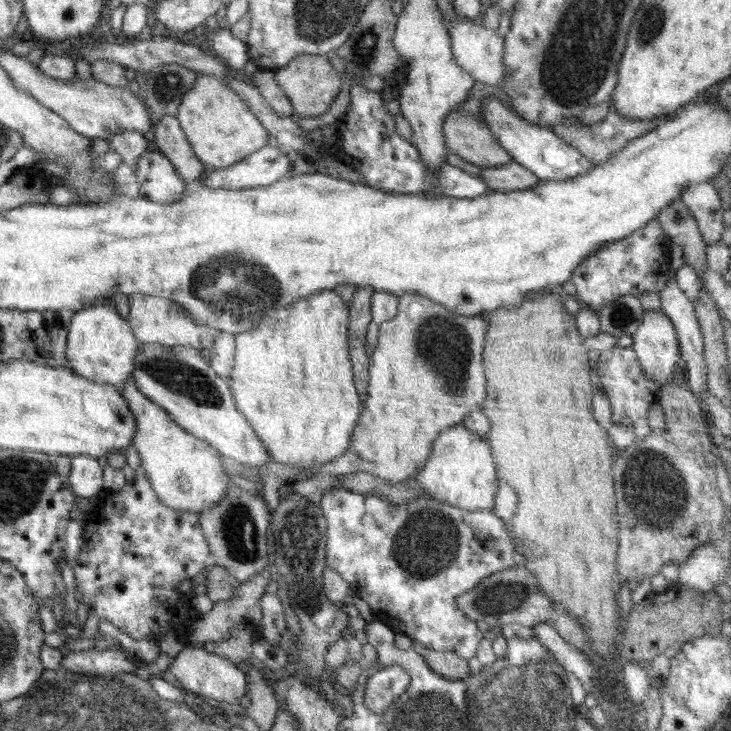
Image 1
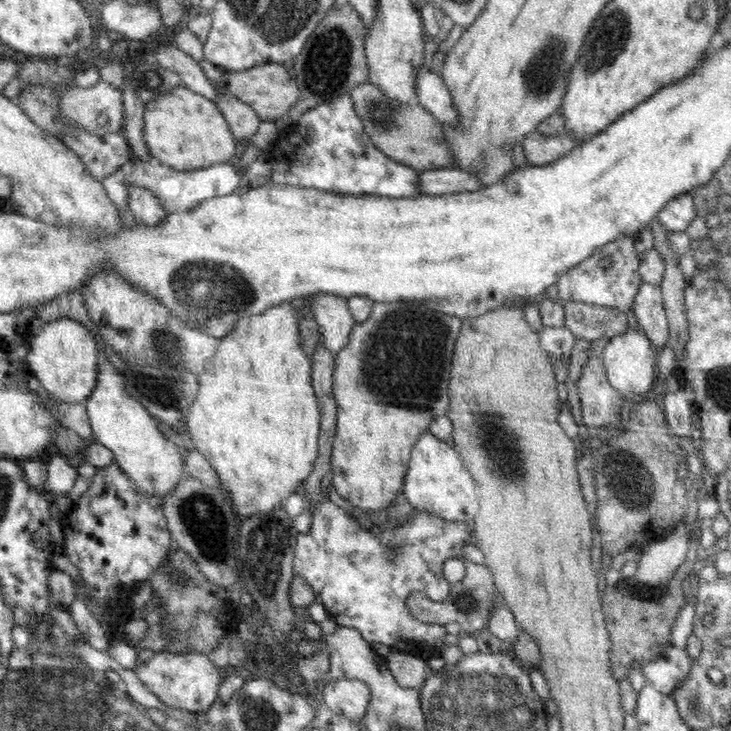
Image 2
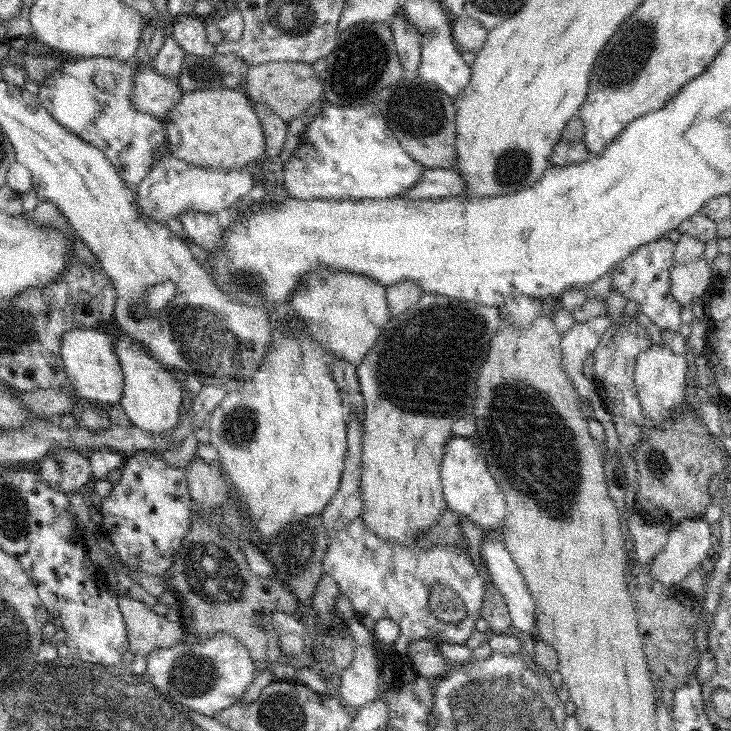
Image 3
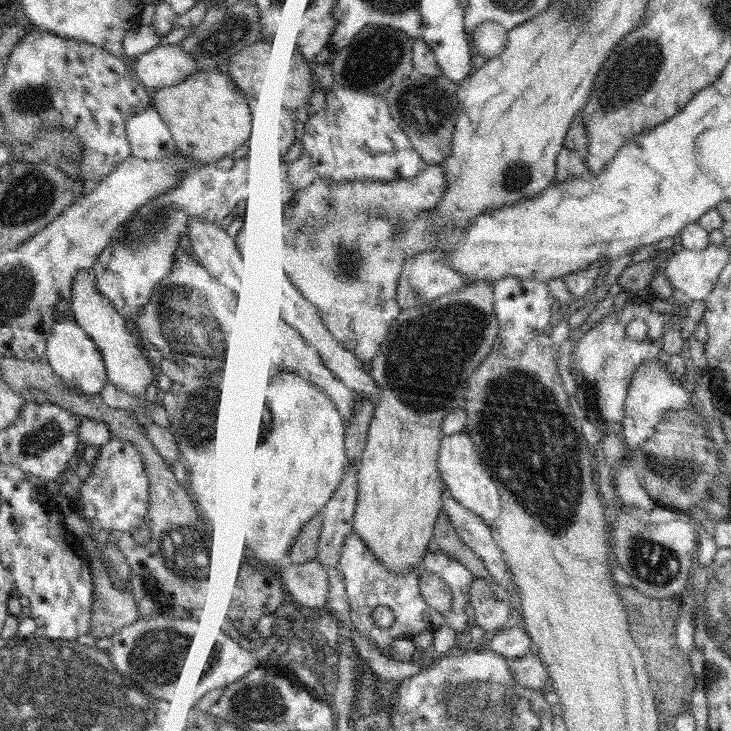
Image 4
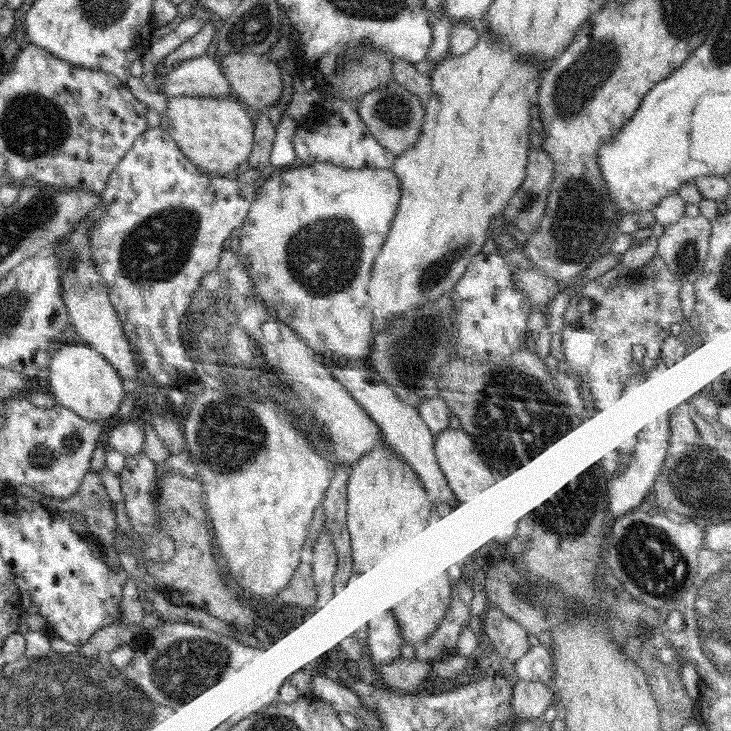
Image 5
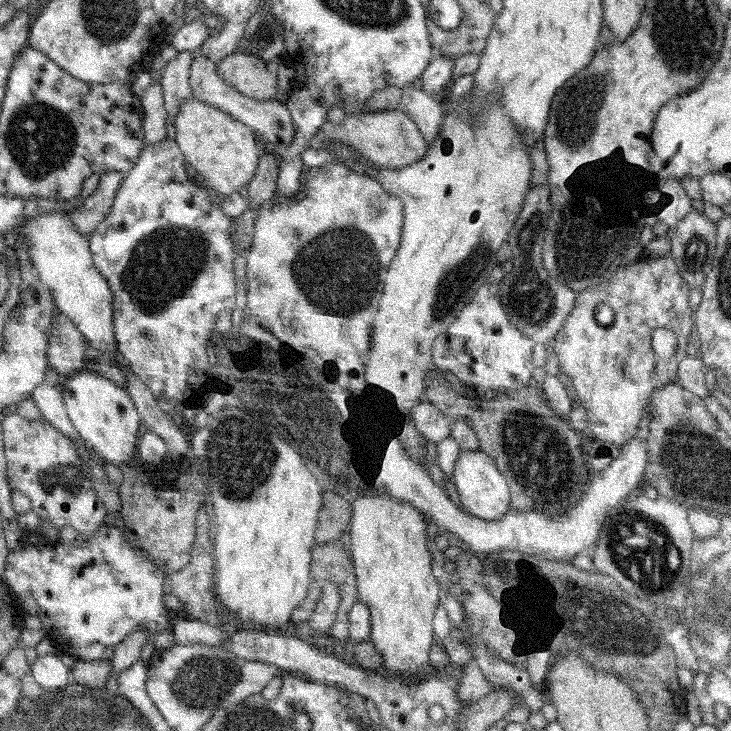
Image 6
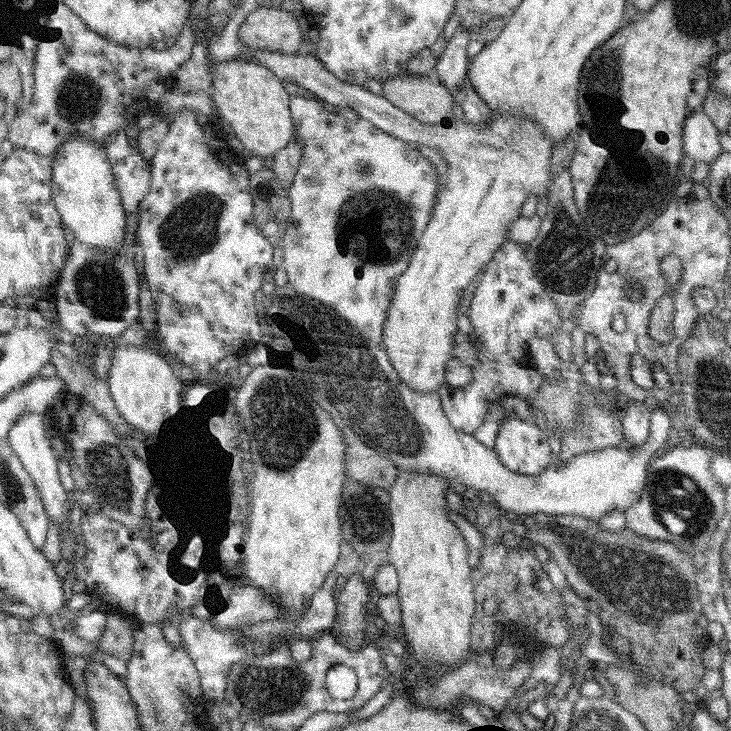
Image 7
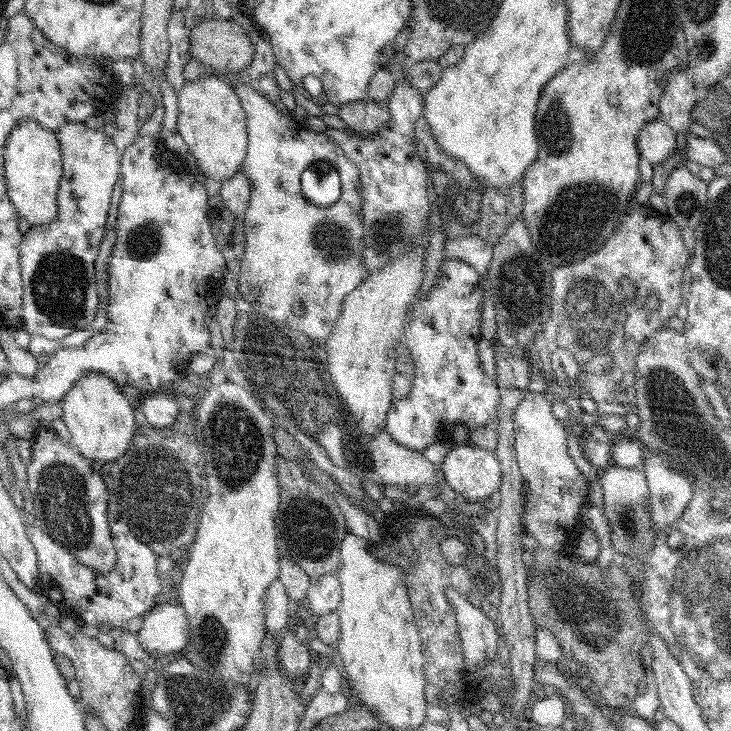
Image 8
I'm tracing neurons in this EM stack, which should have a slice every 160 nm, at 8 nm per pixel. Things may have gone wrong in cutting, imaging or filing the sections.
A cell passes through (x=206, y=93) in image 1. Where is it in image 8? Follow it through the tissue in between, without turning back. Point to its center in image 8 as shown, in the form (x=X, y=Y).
(x=211, y=121)

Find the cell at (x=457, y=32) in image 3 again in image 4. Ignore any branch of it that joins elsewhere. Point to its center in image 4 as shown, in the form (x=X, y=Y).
(x=488, y=40)

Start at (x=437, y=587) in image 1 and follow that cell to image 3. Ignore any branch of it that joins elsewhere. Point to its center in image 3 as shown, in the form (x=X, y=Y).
(x=385, y=581)

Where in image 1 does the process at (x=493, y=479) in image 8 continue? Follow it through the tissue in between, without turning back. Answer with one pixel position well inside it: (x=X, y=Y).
(x=461, y=471)

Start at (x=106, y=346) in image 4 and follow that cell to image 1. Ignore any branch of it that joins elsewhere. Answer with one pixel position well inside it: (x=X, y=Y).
(x=186, y=473)

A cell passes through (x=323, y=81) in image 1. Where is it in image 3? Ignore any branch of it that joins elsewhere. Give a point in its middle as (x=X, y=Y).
(x=288, y=89)

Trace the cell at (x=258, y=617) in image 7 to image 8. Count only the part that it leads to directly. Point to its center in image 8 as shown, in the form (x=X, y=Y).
(x=165, y=632)

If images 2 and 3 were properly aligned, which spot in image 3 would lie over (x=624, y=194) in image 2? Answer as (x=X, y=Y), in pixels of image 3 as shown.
(x=656, y=192)

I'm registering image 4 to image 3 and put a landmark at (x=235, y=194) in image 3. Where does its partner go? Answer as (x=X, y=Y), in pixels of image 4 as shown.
(x=219, y=174)

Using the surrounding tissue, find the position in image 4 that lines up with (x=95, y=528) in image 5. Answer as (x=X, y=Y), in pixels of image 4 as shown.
(x=81, y=520)

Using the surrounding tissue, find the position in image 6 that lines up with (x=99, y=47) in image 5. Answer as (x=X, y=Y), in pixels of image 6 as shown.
(x=104, y=54)

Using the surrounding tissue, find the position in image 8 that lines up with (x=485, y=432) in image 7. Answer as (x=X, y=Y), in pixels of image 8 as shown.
(x=435, y=448)

